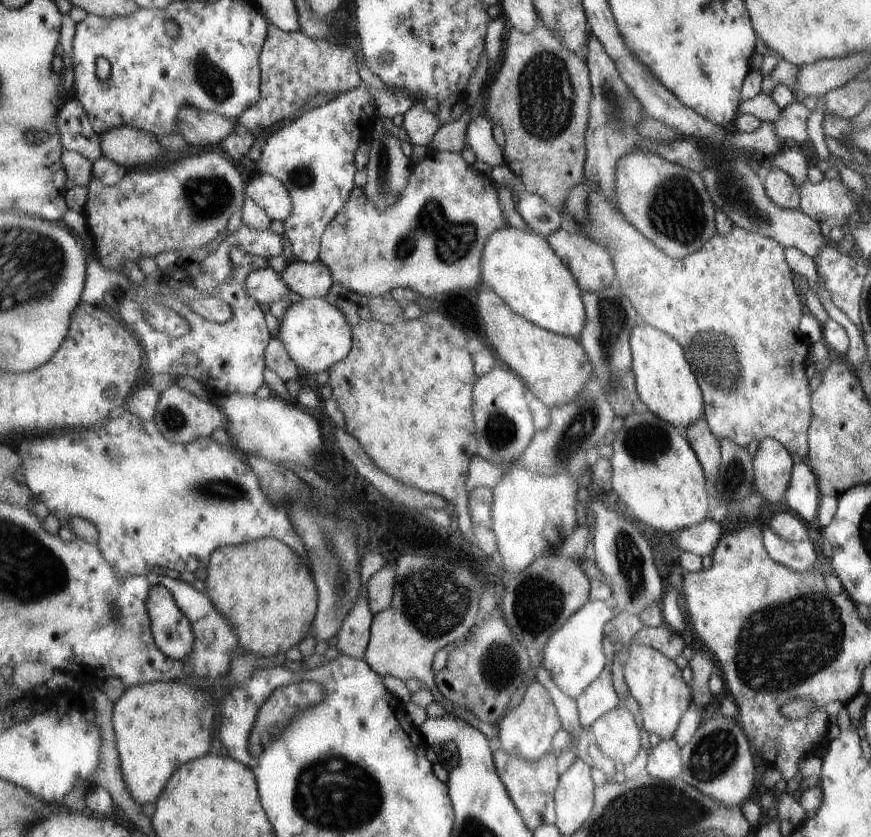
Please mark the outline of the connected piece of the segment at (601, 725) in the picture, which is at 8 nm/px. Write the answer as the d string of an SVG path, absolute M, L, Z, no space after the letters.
M625 706L607 712L592 726L593 741L621 767L632 764L647 746L644 731Z

